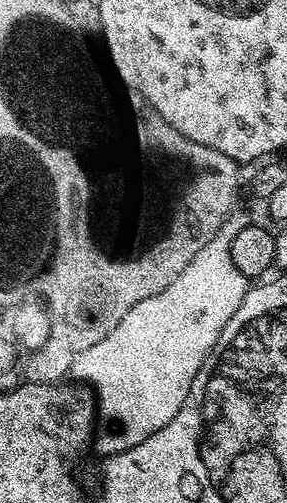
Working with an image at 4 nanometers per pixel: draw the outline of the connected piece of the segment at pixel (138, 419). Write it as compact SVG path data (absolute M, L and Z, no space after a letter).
M232 212L217 235L205 247L195 250L189 267L165 291L137 303L101 343L73 359L70 376L88 381L95 388L97 432L93 445L100 449L100 454L129 451L170 423L181 411L189 387L221 331L233 319L237 307L241 307L249 278L241 275L233 263L231 240L241 227L249 224L249 217L239 212Z

